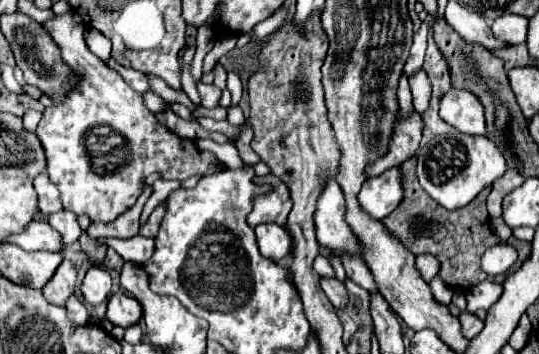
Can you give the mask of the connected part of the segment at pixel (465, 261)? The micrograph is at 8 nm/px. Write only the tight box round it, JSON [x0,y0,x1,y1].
[382,157,500,289]

